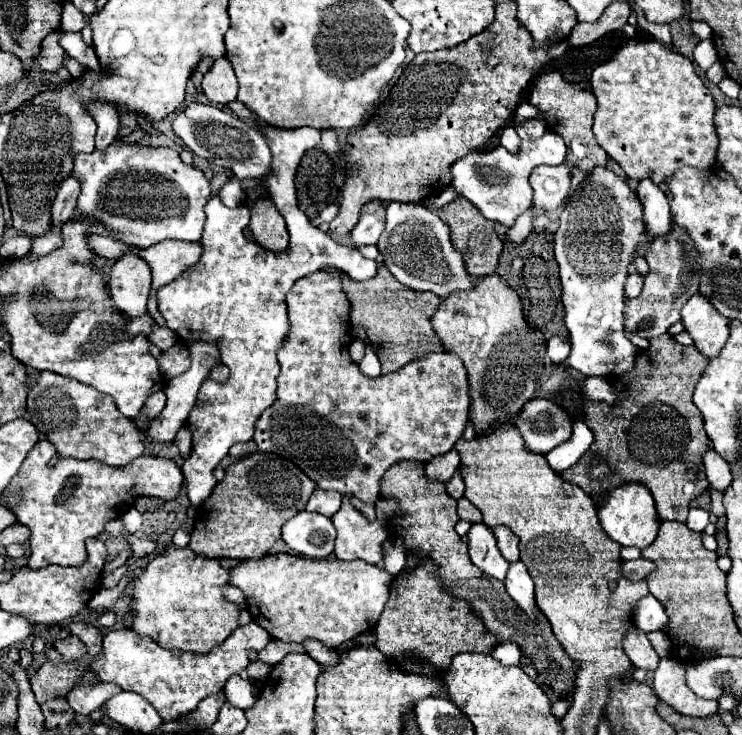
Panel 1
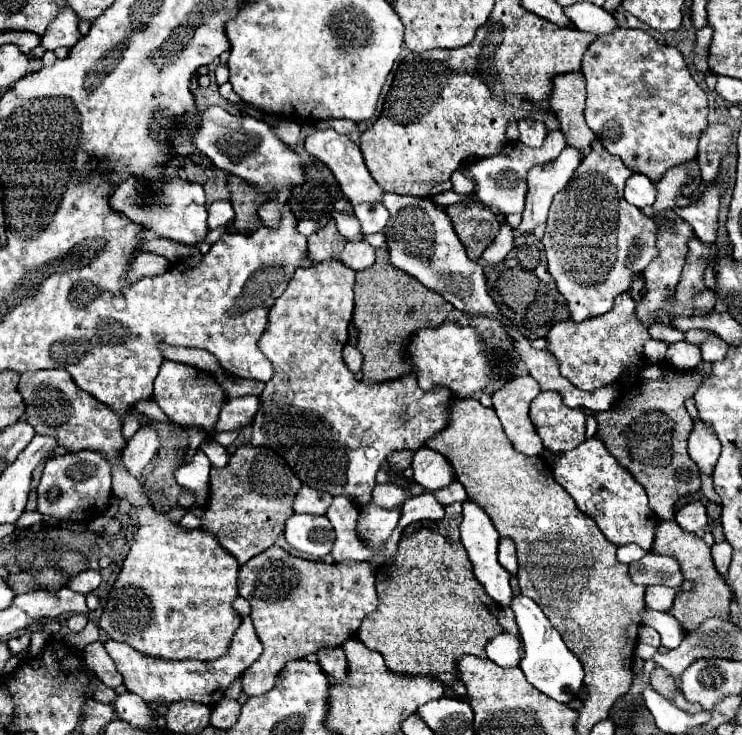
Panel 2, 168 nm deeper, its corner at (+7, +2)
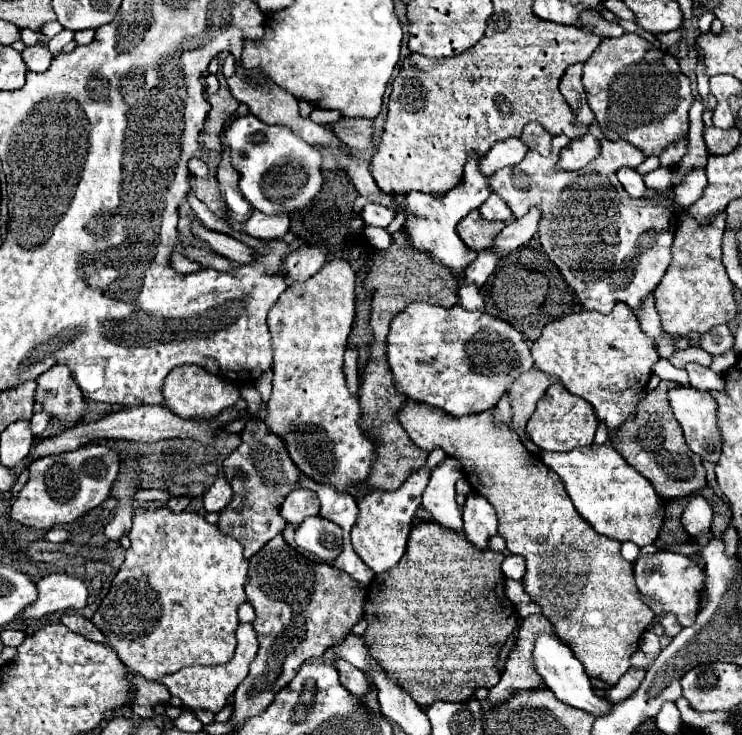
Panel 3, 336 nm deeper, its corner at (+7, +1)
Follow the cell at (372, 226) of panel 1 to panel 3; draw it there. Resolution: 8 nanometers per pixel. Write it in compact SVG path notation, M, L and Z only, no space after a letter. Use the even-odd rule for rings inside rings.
M368 203L362 209L362 219L366 225L374 225L374 227L388 227L394 219L394 211L388 207L382 207L378 203Z

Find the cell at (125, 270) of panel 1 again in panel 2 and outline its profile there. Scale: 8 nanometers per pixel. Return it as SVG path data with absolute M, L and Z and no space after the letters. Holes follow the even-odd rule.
M138 252L134 262L132 262L132 270L128 274L128 278L132 282L136 282L142 276L154 276L154 274L164 274L170 268L170 262L164 256L158 254L150 254L150 252Z

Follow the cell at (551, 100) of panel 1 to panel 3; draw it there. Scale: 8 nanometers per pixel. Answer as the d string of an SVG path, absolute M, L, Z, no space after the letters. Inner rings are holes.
M576 63L566 69L562 81L560 81L560 93L566 99L566 103L572 107L578 123L590 127L594 121L594 115L586 103L584 87L582 87L582 63Z

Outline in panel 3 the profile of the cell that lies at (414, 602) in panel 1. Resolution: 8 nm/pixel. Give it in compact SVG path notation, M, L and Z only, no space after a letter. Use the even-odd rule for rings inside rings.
M422 521L412 527L402 559L386 573L376 575L368 585L368 603L364 607L368 629L362 639L384 671L404 687L418 705L428 707L436 701L466 701L478 687L492 689L500 681L498 655L516 629L512 603L504 595L506 577L500 569L502 559L504 553L490 549L476 551L462 533Z

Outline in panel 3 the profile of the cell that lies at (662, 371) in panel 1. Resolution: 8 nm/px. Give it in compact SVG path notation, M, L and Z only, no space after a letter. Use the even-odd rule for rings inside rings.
M660 381L656 389L650 389L646 397L638 403L636 413L628 417L628 421L610 439L610 445L652 483L662 499L688 497L706 485L702 459L688 449L682 427L672 415L672 407L668 403L668 391L674 387L676 383L672 381Z

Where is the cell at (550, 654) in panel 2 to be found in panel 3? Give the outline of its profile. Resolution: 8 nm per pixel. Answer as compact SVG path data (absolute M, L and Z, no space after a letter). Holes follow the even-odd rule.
M536 633L532 661L534 661L536 673L542 677L544 685L556 695L558 701L562 701L562 703L566 703L570 707L576 707L576 709L584 709L584 711L588 711L588 713L592 713L596 717L606 715L610 711L610 703L606 703L606 699L594 695L590 677L586 675L586 669L576 659L572 649L566 643L562 643L560 639L556 639L552 635L546 635L546 633Z

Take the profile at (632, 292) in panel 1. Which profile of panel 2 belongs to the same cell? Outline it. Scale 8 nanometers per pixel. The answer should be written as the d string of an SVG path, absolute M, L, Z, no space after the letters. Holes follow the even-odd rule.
M620 294L616 296L616 304L608 314L588 318L584 322L566 320L554 324L546 334L546 352L556 358L560 374L584 392L594 392L596 388L618 384L630 366L642 362L644 342L650 340L648 326L636 318L634 308L636 302L630 298L630 294Z

